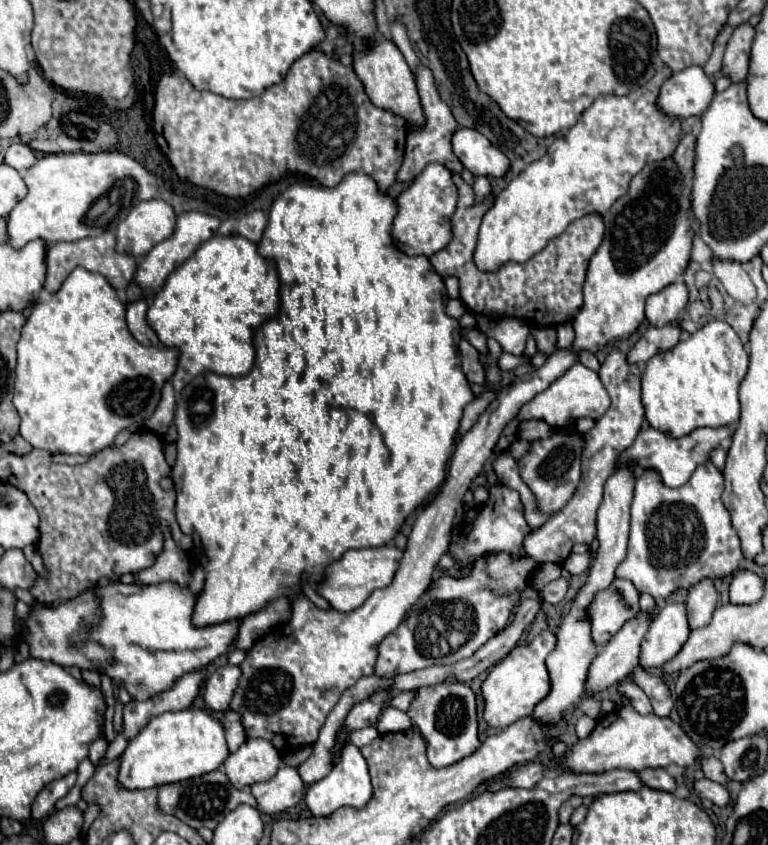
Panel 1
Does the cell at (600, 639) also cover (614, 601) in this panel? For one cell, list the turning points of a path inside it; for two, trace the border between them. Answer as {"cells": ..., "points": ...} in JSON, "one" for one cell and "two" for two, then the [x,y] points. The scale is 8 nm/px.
{"cells":"one","points":[[597,636]]}

